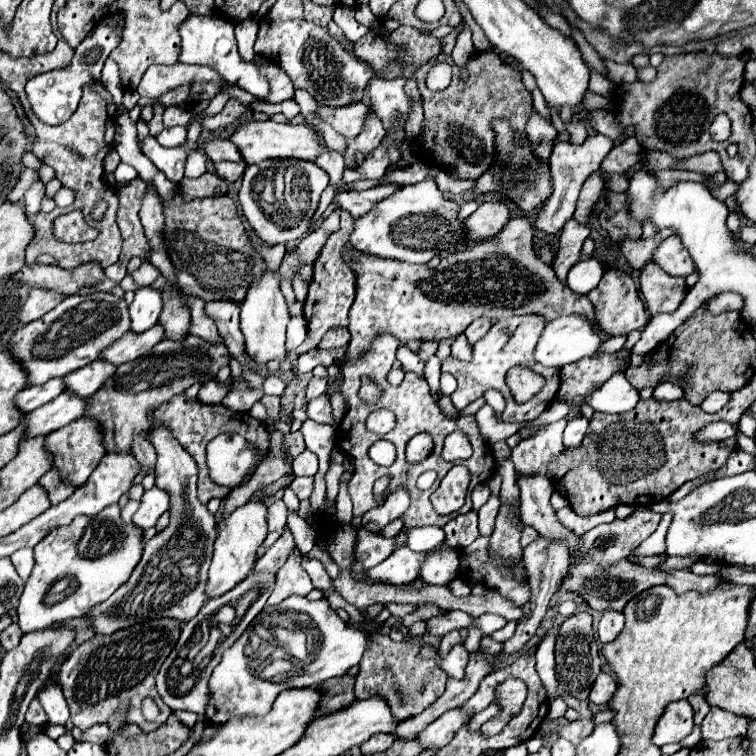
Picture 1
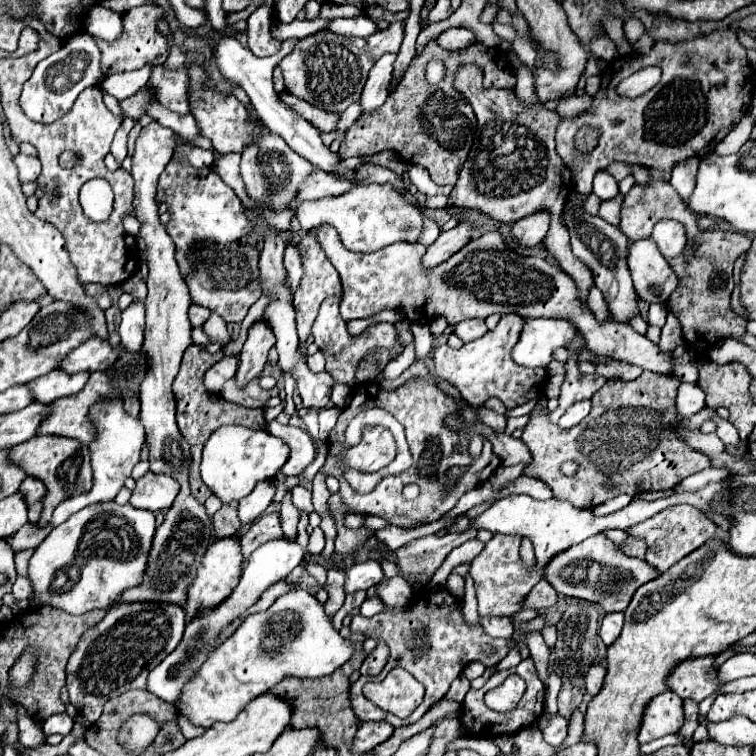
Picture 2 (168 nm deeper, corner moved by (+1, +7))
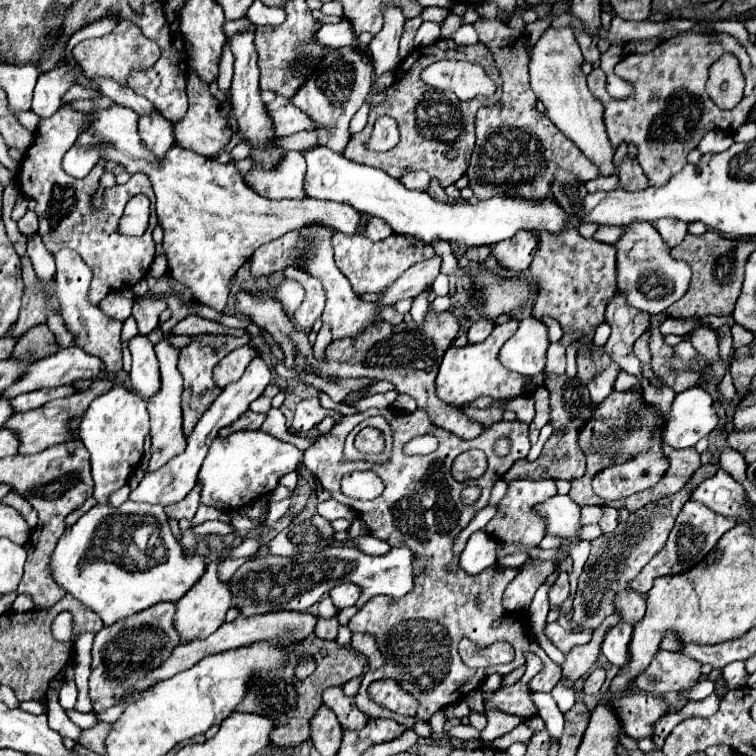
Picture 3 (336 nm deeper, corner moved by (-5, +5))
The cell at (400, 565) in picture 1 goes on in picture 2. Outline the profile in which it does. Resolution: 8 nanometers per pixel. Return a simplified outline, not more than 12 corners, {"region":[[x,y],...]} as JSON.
{"region":[[375,559],[345,571],[347,593],[381,583],[381,563]]}

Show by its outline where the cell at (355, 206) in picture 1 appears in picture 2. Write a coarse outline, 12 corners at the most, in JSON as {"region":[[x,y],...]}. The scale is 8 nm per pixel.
{"region":[[315,171],[299,189],[299,201],[339,197],[353,187],[343,177]]}

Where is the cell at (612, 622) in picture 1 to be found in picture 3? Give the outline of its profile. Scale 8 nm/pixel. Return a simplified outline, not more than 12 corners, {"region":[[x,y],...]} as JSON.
{"region":[[611,627],[601,645],[607,661],[619,669],[629,663],[633,627]]}

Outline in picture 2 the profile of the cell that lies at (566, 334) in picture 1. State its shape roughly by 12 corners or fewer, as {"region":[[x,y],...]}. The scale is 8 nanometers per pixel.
{"region":[[527,319],[513,349],[525,367],[547,367],[577,327],[565,319]]}

